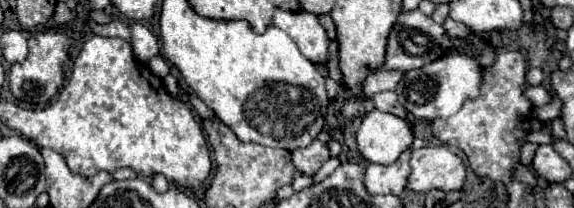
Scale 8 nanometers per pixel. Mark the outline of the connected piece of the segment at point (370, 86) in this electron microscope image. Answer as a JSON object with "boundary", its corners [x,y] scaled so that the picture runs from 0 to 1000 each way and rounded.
{"boundary":[[[657,337],[632,394],[632,452],[639,471],[646,471],[657,442],[685,433],[702,365],[706,365],[706,346],[699,346],[699,337]]]}

